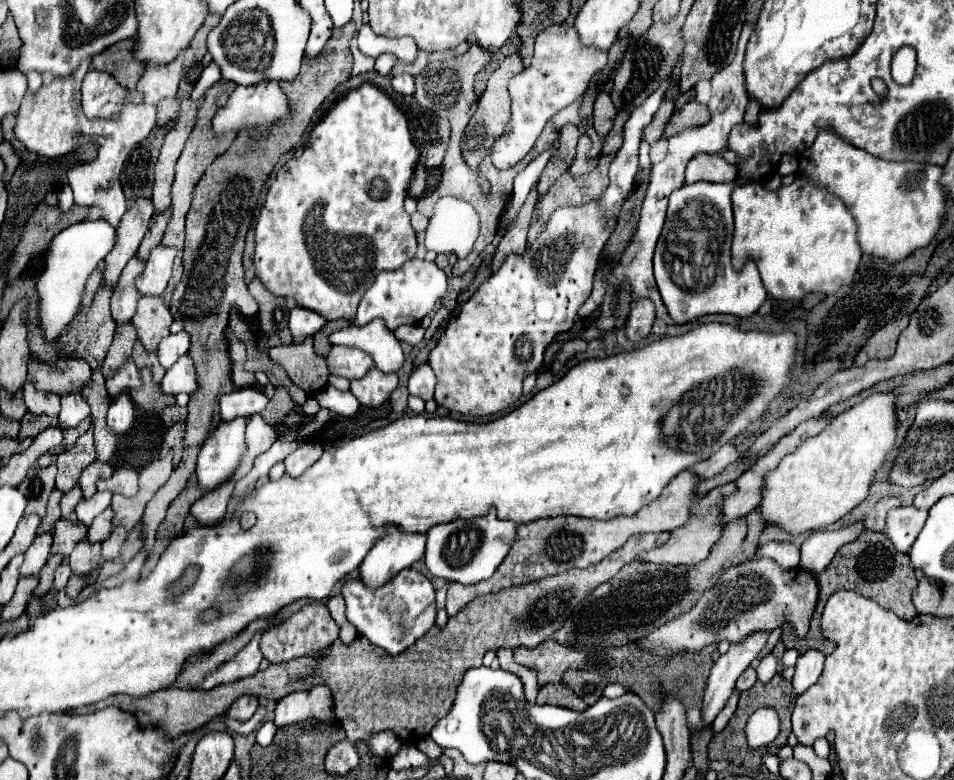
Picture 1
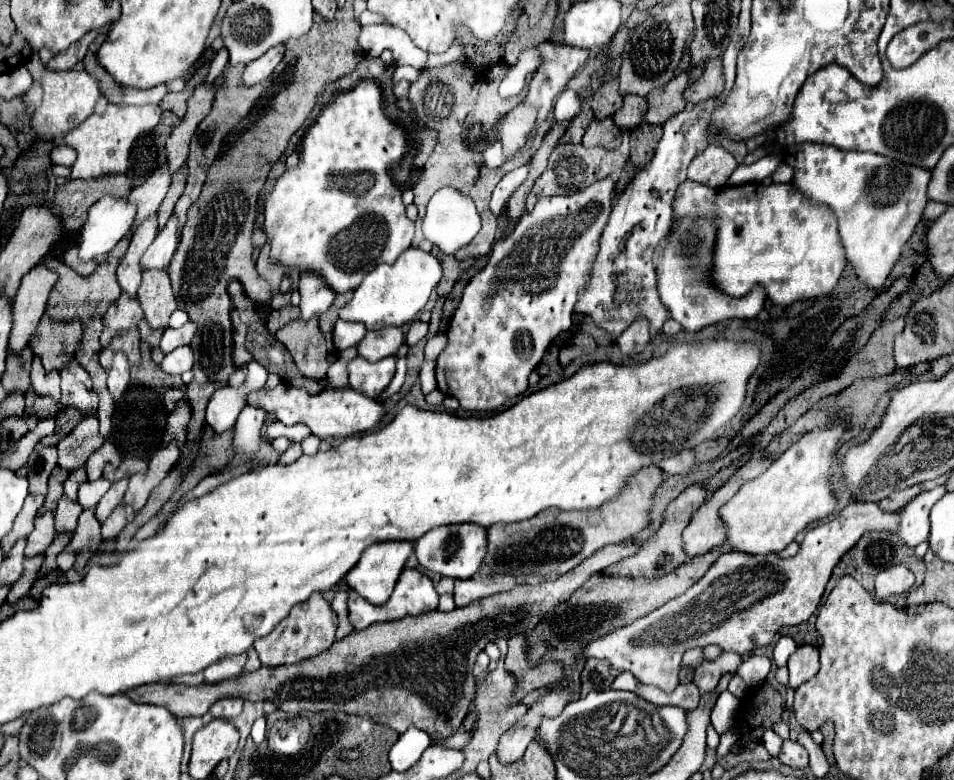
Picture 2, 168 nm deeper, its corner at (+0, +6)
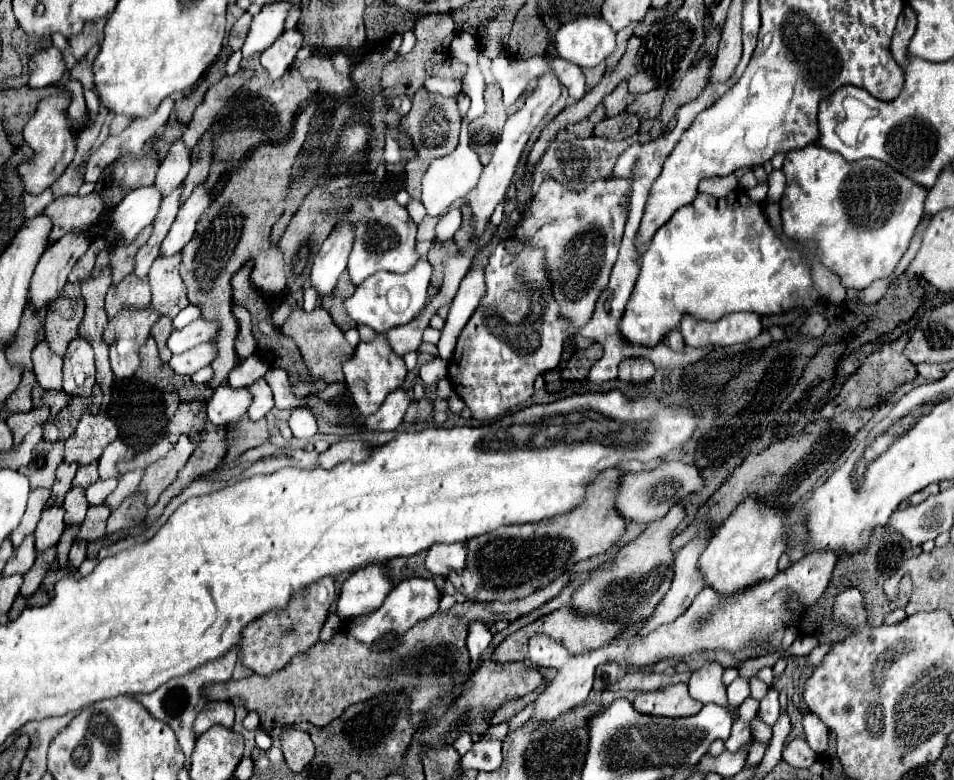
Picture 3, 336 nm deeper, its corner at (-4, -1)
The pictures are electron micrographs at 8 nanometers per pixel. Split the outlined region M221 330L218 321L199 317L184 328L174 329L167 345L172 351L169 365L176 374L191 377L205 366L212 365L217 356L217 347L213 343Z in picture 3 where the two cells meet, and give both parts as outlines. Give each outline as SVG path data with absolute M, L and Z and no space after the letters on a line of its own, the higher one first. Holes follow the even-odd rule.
M199 317L184 328L174 329L168 338L167 345L172 355L182 354L185 350L202 343L213 343L220 330L221 324L218 321Z
M202 343L182 352L182 354L172 355L169 365L176 374L191 377L198 370L205 366L212 365L212 361L217 356L217 347L214 343Z

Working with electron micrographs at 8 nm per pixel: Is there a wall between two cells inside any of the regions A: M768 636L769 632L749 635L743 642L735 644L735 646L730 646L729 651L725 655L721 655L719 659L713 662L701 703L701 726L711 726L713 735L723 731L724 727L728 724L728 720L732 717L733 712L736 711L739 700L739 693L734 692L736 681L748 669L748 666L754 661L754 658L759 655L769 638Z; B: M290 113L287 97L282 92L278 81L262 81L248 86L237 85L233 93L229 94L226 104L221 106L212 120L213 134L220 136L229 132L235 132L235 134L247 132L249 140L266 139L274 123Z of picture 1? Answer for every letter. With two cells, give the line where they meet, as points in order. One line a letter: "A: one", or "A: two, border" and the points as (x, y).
A: two, border (733, 691), (713, 719), (711, 725)
B: one

